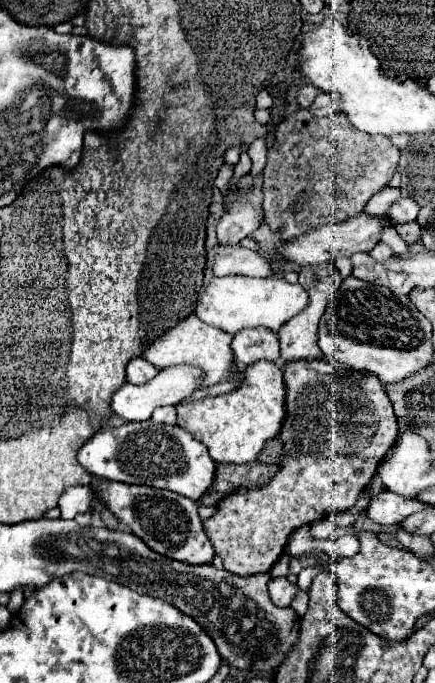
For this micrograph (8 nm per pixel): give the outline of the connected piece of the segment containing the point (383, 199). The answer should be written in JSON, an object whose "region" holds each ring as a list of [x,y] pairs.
{"region":[[[385,187],[381,193],[377,193],[369,207],[365,207],[365,211],[377,215],[377,213],[385,213],[385,209],[389,209],[397,199],[401,197],[401,189],[399,187]]]}

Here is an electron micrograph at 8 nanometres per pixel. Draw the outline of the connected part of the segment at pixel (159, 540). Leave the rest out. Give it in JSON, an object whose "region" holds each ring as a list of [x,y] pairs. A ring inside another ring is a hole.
{"region":[[[105,481],[99,491],[103,493],[103,501],[111,509],[111,513],[115,513],[119,521],[129,525],[131,533],[143,539],[153,551],[191,565],[213,561],[213,545],[205,533],[203,519],[197,513],[195,501],[173,491],[161,491],[145,485],[127,485],[117,481]]]}

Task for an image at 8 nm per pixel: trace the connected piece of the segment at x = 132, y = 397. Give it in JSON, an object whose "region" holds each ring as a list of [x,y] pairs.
{"region":[[[163,369],[159,371],[159,375],[145,383],[145,385],[129,385],[125,383],[111,399],[111,409],[115,415],[123,417],[125,421],[147,421],[153,413],[153,409],[163,407],[163,405],[177,405],[181,399],[185,399],[187,395],[191,395],[197,389],[197,381],[193,381],[193,369]]]}

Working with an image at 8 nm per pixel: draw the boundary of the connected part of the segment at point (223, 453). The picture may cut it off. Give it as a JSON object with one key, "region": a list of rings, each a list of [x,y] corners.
{"region":[[[259,361],[257,365],[249,365],[249,369],[245,369],[245,385],[241,385],[241,389],[235,389],[225,395],[205,397],[193,403],[177,405],[175,409],[177,409],[177,425],[189,431],[193,439],[201,441],[209,449],[209,455],[213,457],[215,463],[251,463],[261,455],[267,441],[277,439],[283,429],[283,423],[285,423],[283,371],[273,361]]]}

